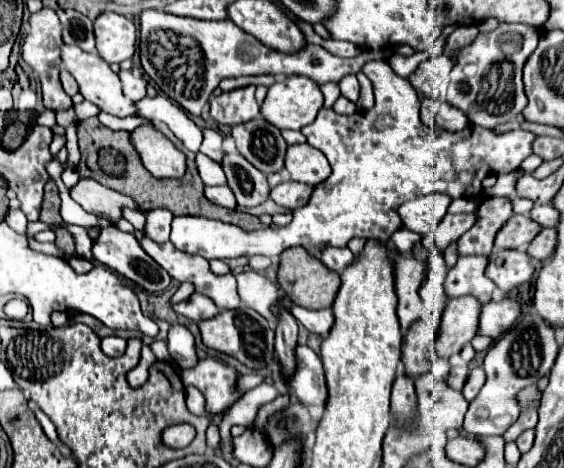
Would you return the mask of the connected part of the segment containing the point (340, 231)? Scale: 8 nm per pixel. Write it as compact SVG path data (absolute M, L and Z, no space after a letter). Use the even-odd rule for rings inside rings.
M385 60L367 62L363 70L375 92L375 106L371 110L341 116L331 108L321 108L315 122L301 130L307 142L325 154L333 174L321 186L315 186L307 206L293 212L289 226L243 232L233 224L203 216L177 216L171 226L173 246L181 252L203 256L205 260L223 260L253 254L279 258L291 246L303 246L313 256L319 256L323 246L343 248L353 236L371 236L387 242L401 228L397 210L403 202L433 192L445 192L453 198L479 196L485 176L513 172L533 154L537 136L521 128L501 136L471 124L461 132L433 132L421 122L417 92Z

